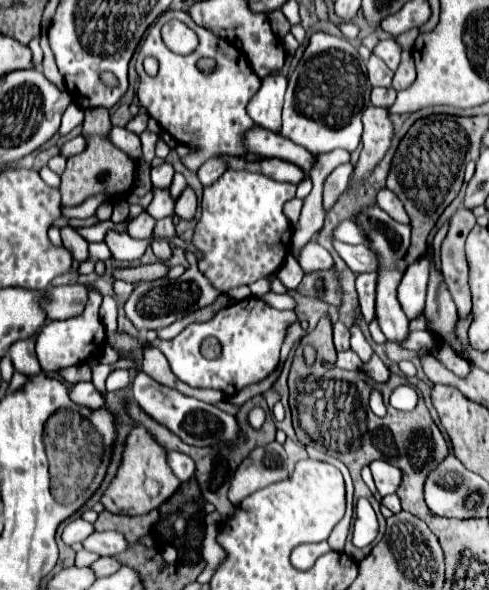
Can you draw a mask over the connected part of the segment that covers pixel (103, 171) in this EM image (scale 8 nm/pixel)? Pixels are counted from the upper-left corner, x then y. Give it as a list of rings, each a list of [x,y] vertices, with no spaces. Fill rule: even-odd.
[[[88,108],[84,110],[84,130],[82,136],[86,138],[84,152],[70,156],[64,174],[60,176],[60,194],[62,194],[62,206],[78,206],[92,194],[108,194],[112,198],[126,196],[134,186],[134,170],[136,164],[130,160],[128,154],[118,150],[110,144],[108,130],[112,128],[110,116],[106,108]]]

